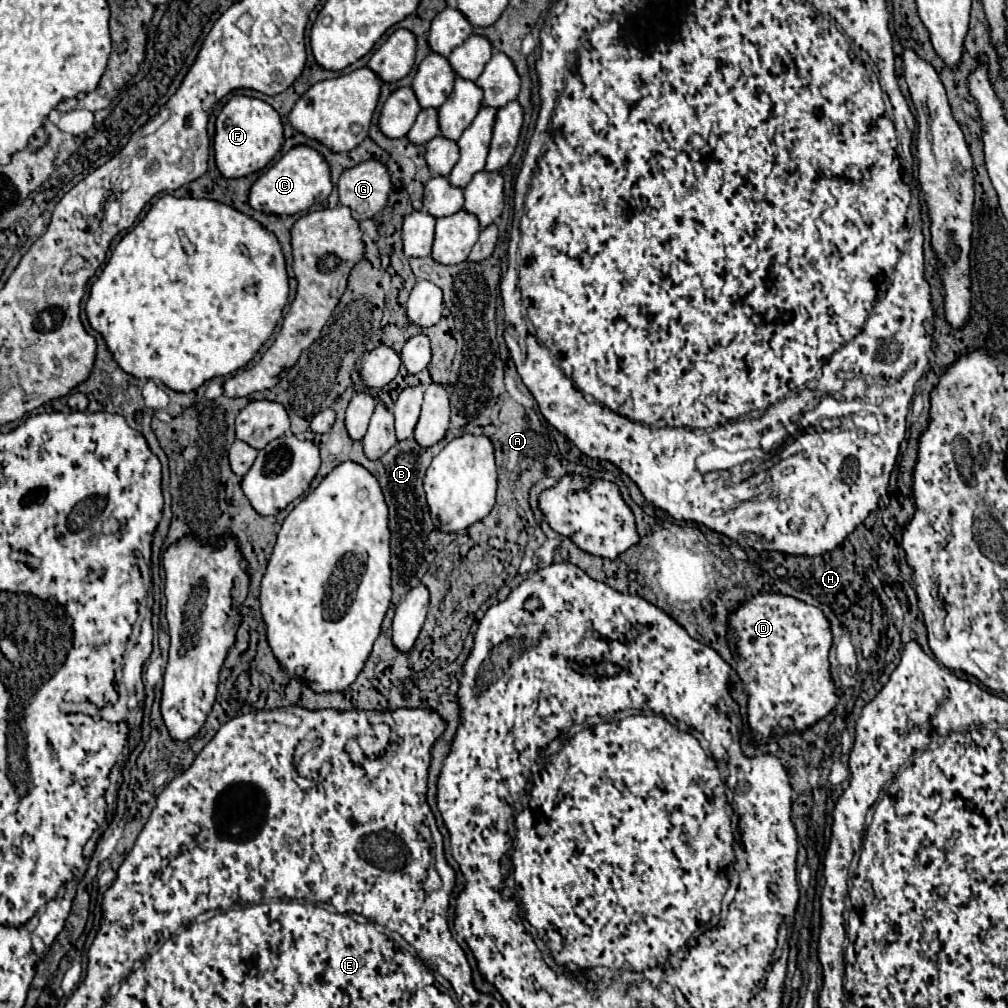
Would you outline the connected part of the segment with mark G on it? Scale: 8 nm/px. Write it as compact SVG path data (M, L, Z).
M376 159L346 169L338 181L340 205L350 207L358 221L378 215L388 201L390 189L388 167Z

